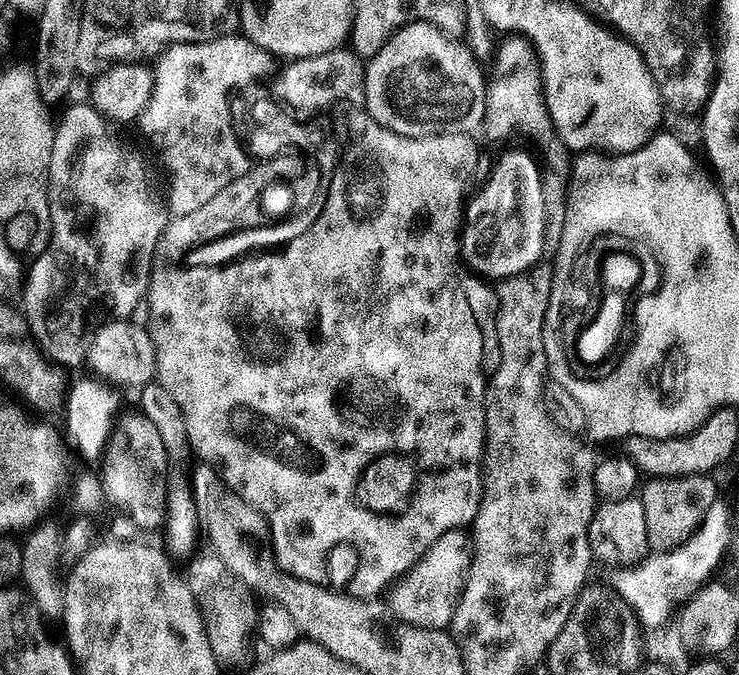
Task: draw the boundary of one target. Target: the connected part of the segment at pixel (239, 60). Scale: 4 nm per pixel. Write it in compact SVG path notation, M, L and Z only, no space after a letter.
M243 34L219 36L217 40L197 44L172 44L155 57L152 98L140 112L138 127L141 134L152 143L153 150L160 155L160 160L168 171L166 203L172 216L198 210L209 198L214 198L222 186L227 186L234 178L239 178L248 171L250 159L248 160L232 129L232 104L228 101L228 95L239 84L244 84L255 76L266 75L271 70L272 63L272 53L265 52Z

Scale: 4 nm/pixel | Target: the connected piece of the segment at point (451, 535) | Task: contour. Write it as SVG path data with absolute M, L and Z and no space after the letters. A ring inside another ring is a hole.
M464 528L446 530L442 538L430 548L423 559L407 575L397 581L392 592L391 615L405 624L423 628L447 629L454 618L468 571L472 566L474 540Z

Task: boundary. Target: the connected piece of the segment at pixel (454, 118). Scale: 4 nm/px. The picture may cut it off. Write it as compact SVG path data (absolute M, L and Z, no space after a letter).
M414 20L411 24L406 24L402 28L396 29L391 38L381 46L373 56L367 57L364 65L364 102L363 111L374 118L382 126L394 130L403 136L437 136L438 134L458 134L459 132L471 133L472 128L476 128L480 123L485 123L486 109L486 80L484 82L484 72L480 69L481 61L469 50L467 43L463 39L455 36L447 36L440 28L432 24L427 24L421 20Z

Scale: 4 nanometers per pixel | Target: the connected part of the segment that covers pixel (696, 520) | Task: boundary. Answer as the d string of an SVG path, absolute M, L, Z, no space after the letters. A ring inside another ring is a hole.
M711 475L654 476L643 481L638 495L642 510L646 510L646 538L649 549L666 552L691 538L704 520L706 510L718 498L716 484Z

